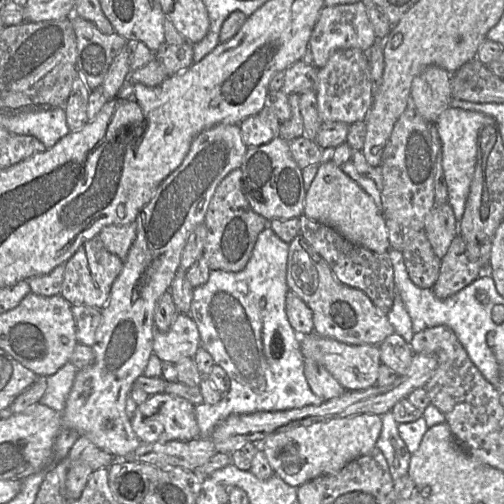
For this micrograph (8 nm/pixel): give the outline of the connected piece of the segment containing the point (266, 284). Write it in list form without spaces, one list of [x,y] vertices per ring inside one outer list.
[[[266,226],[259,233],[251,256],[241,271],[211,270],[208,281],[193,288],[190,315],[198,327],[201,346],[212,356],[214,363],[225,370],[230,380],[229,391],[218,403],[195,405],[201,438],[210,438],[215,427],[231,415],[287,411],[317,406],[323,402],[307,383],[299,335],[291,327],[285,311],[286,295],[289,291],[286,283],[288,248],[289,244]]]

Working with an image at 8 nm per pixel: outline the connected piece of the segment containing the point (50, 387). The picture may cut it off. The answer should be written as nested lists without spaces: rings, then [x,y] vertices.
[[[67,362],[56,373],[48,376],[47,388],[40,403],[61,413],[78,370],[74,364]]]

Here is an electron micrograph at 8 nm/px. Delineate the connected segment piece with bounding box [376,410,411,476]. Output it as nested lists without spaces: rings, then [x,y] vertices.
[[[391,412],[381,415],[382,429],[376,447],[384,455],[389,469],[407,475],[411,454],[398,432],[398,423]]]

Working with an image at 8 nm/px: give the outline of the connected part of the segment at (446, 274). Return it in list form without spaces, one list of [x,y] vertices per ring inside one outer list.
[[[458,234],[441,259],[439,275],[432,290],[441,299],[448,298],[477,279],[483,268],[469,259],[466,244]]]

